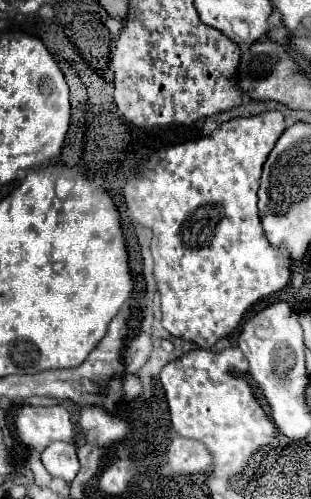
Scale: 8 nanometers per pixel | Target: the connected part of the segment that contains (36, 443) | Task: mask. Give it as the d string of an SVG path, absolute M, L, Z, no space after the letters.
M24 405L16 415L16 433L28 449L38 453L42 453L42 449L46 449L52 441L70 441L76 445L72 417L62 405Z

